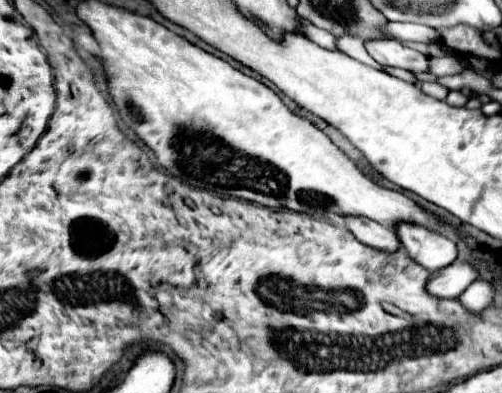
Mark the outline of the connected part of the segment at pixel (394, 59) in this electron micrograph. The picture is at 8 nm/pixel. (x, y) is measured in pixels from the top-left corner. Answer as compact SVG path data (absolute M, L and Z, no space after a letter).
M369 41L365 43L369 55L389 67L401 67L407 69L411 73L425 73L429 71L429 55L419 53L415 49L409 49L405 45L401 45L399 41Z

